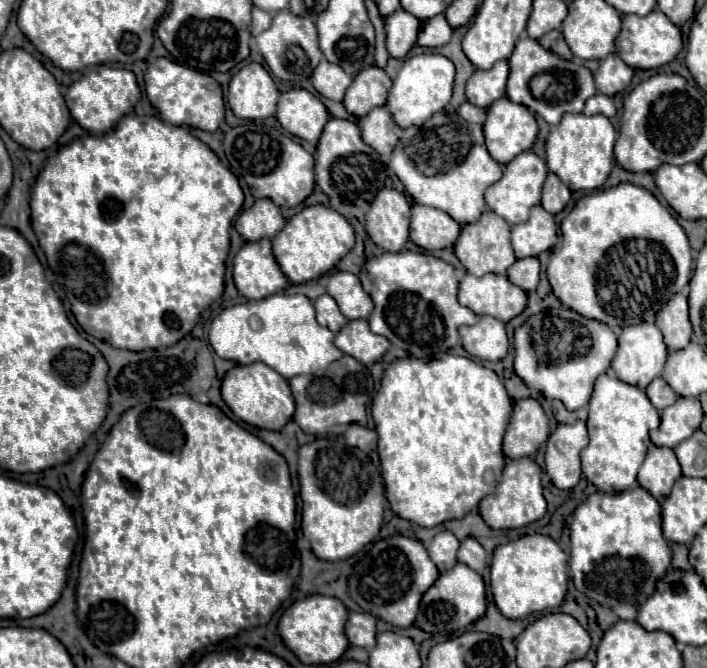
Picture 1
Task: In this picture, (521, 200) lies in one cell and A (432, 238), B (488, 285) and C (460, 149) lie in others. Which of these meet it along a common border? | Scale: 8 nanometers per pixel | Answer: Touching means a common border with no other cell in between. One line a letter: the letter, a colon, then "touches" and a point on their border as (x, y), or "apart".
A: apart
B: apart
C: touches (490, 186)

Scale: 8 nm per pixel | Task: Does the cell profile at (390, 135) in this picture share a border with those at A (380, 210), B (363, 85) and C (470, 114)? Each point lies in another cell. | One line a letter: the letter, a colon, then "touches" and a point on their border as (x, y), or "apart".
A: apart
B: touches (370, 110)
C: apart

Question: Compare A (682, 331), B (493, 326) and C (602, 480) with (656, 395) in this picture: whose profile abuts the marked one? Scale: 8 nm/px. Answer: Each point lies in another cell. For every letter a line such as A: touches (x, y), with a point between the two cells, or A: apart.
A: apart
B: apart
C: touches (651, 402)

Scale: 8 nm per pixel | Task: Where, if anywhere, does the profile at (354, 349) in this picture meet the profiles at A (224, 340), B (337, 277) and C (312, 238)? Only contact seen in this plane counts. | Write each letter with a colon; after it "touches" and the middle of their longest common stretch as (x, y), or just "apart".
A: touches (337, 346)
B: touches (358, 318)
C: apart

